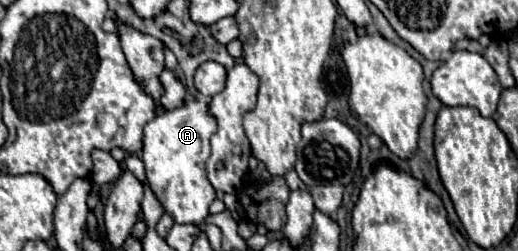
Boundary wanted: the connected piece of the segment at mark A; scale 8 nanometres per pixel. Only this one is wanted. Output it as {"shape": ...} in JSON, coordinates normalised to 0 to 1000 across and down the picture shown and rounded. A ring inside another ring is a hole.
{"shape":[[[365,394],[349,434],[303,458],[280,498],[272,633],[280,649],[284,737],[338,888],[388,896],[392,873],[403,857],[400,833],[415,793],[415,753],[400,713],[396,641],[403,625],[403,562],[415,522],[419,490],[403,458],[403,426],[376,394]]]}

